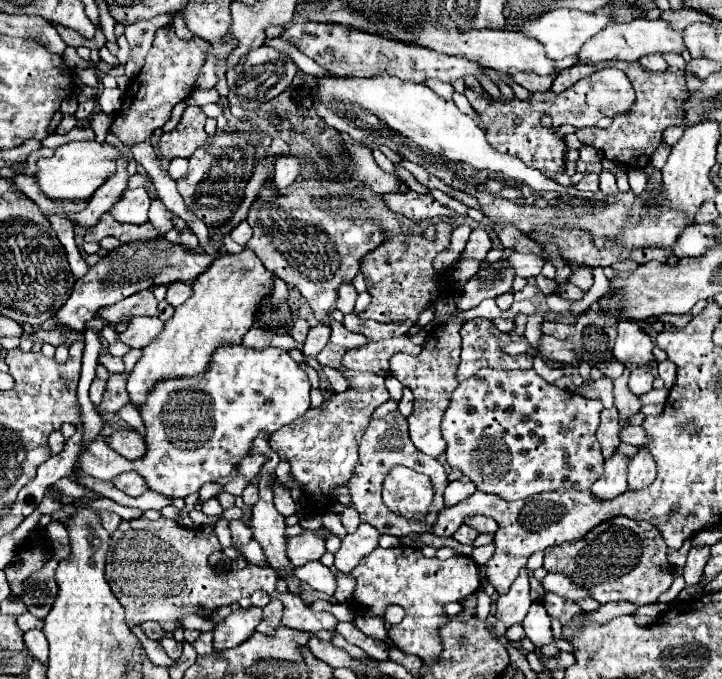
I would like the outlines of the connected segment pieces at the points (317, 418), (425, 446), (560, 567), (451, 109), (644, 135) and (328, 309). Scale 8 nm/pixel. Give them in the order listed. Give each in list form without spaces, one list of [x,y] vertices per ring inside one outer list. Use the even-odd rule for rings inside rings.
[[[346,370],[344,378],[350,382],[350,390],[342,394],[334,394],[320,408],[310,408],[304,418],[276,430],[270,436],[272,450],[292,464],[294,480],[300,482],[300,490],[310,498],[314,506],[312,512],[328,512],[334,498],[332,490],[336,486],[344,486],[358,460],[358,444],[370,422],[370,416],[376,406],[384,404],[390,396],[382,376],[352,372]]]
[[[454,318],[448,324],[442,324],[434,328],[428,334],[428,340],[424,344],[424,350],[420,356],[408,356],[408,354],[394,354],[390,360],[390,374],[398,378],[406,388],[414,394],[414,412],[408,416],[410,426],[410,438],[414,446],[432,456],[438,458],[446,450],[446,442],[440,432],[440,422],[444,416],[444,410],[450,404],[452,392],[456,390],[456,370],[460,364],[460,326],[464,320]]]
[[[624,516],[602,522],[578,542],[564,542],[546,550],[544,568],[548,572],[568,572],[568,576],[590,590],[600,604],[628,600],[636,606],[652,604],[672,584],[666,542],[660,530],[650,522],[634,522]]]
[[[376,74],[372,78],[338,78],[338,76],[322,76],[316,78],[316,90],[318,90],[318,106],[316,114],[334,130],[346,132],[352,140],[356,142],[378,142],[380,146],[388,146],[390,150],[398,152],[402,158],[420,164],[426,168],[430,174],[438,176],[444,184],[452,186],[454,190],[464,190],[466,194],[474,196],[480,204],[480,210],[494,220],[496,224],[506,224],[512,222],[522,234],[530,234],[540,226],[552,224],[552,226],[566,226],[566,228],[580,228],[580,230],[590,230],[594,232],[594,244],[598,248],[604,248],[610,242],[620,242],[626,248],[648,248],[648,246],[658,246],[658,248],[672,248],[678,234],[682,228],[686,228],[686,218],[684,214],[676,210],[660,212],[656,204],[648,206],[648,216],[642,222],[638,220],[638,212],[642,210],[642,202],[650,196],[650,190],[646,190],[640,198],[636,198],[632,192],[628,194],[618,194],[612,202],[612,198],[604,198],[602,192],[580,192],[574,186],[564,188],[558,182],[546,178],[534,168],[524,166],[520,158],[500,154],[496,152],[484,136],[484,130],[476,126],[476,122],[462,114],[454,102],[440,98],[436,92],[432,92],[426,84],[420,82],[404,82],[400,78],[392,78],[390,74]],[[632,210],[634,216],[626,220],[626,212]]]
[[[600,62],[598,66],[610,66],[622,70],[630,80],[632,88],[636,92],[636,102],[632,104],[628,114],[622,114],[613,119],[613,125],[608,128],[600,129],[597,127],[588,127],[579,129],[576,132],[578,140],[588,146],[604,146],[598,148],[604,152],[608,160],[620,162],[620,164],[630,164],[634,168],[644,168],[650,162],[650,156],[662,142],[662,132],[668,126],[680,126],[684,124],[682,116],[682,104],[688,96],[688,86],[686,86],[686,72],[668,68],[664,72],[650,72],[642,68],[638,62],[628,64],[628,62]]]
[[[266,182],[246,218],[254,230],[254,236],[250,238],[246,246],[256,252],[256,256],[262,260],[262,264],[270,272],[274,272],[278,278],[282,278],[290,286],[296,286],[300,294],[308,300],[318,322],[328,324],[328,326],[332,324],[332,320],[328,318],[336,310],[338,286],[344,282],[352,282],[360,270],[360,258],[384,242],[384,234],[380,232],[374,220],[346,220],[346,218],[338,218],[336,212],[338,208],[332,206],[330,200],[310,198],[304,190],[294,190],[292,194],[278,194],[276,190],[270,188],[270,182]]]

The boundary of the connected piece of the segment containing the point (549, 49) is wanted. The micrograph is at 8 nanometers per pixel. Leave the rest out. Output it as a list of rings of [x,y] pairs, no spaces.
[[[556,8],[556,10],[550,10],[550,12],[544,12],[540,18],[532,20],[532,22],[524,22],[524,24],[504,24],[500,26],[502,30],[510,30],[510,32],[522,32],[524,36],[528,38],[536,38],[548,58],[554,58],[554,60],[562,60],[566,56],[572,56],[572,54],[578,54],[578,50],[582,48],[582,44],[586,40],[590,40],[592,36],[596,36],[600,30],[606,28],[606,24],[610,24],[612,18],[606,16],[604,12],[592,12],[592,14],[586,14],[586,12],[580,12],[580,10],[570,10],[570,8]]]

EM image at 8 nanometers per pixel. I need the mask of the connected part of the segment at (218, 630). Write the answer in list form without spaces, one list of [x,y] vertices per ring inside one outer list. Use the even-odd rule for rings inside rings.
[[[256,606],[230,612],[212,630],[214,632],[214,650],[236,648],[240,642],[248,640],[256,632],[256,626],[260,620],[262,620],[262,610]]]

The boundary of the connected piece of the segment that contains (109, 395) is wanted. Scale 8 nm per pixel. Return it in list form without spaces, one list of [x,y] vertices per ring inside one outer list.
[[[112,374],[104,392],[104,398],[100,402],[100,410],[98,414],[102,416],[102,420],[110,422],[124,404],[128,404],[128,392],[126,392],[126,378],[128,374]]]

